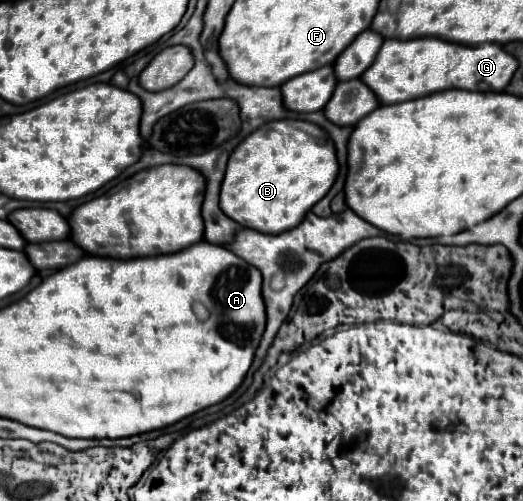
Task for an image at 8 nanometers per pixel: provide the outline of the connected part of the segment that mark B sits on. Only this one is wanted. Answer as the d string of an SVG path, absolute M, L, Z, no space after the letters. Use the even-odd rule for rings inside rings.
M270 121L250 133L230 155L220 187L220 209L238 225L268 235L294 229L330 191L338 175L334 143L314 123Z

